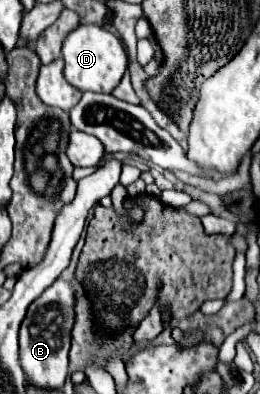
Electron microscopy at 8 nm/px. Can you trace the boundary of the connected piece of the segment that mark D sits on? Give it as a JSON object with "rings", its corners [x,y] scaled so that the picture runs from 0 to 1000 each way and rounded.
{"rings":[[[308,61],[277,86],[262,86],[238,117],[238,147],[254,157],[246,168],[254,203],[315,234],[346,228],[431,239],[431,228],[462,213],[477,183],[492,178],[492,142],[477,132],[469,107],[431,81],[369,61]]]}

